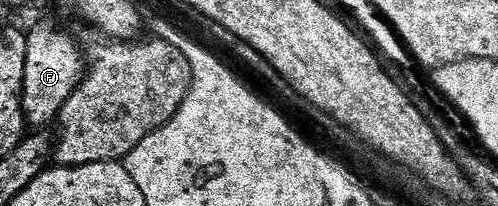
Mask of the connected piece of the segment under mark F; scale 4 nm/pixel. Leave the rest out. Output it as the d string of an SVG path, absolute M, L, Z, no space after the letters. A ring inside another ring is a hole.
M35 26L27 34L23 114L31 128L47 128L59 117L65 100L77 89L85 73L85 54L63 30L55 26Z

